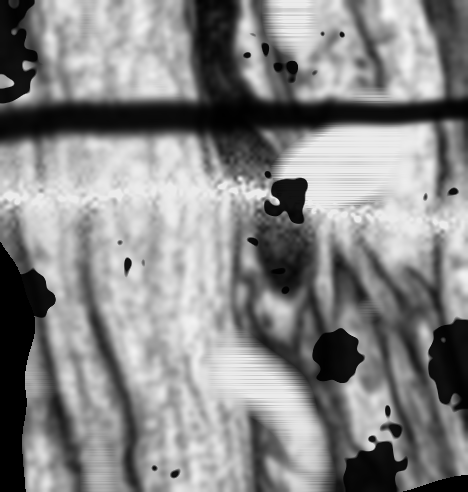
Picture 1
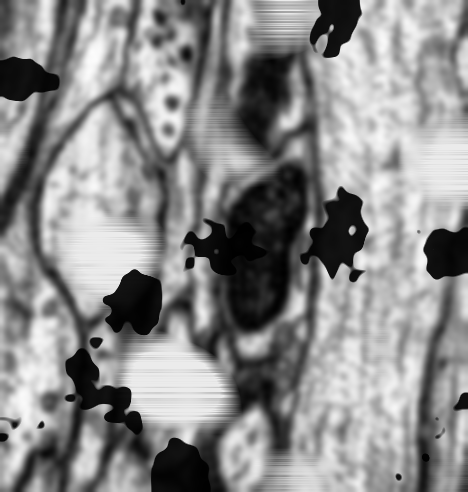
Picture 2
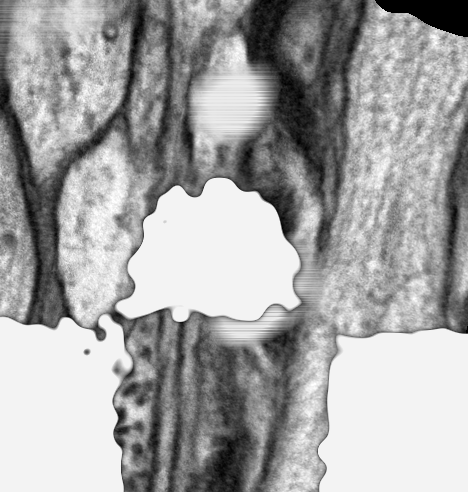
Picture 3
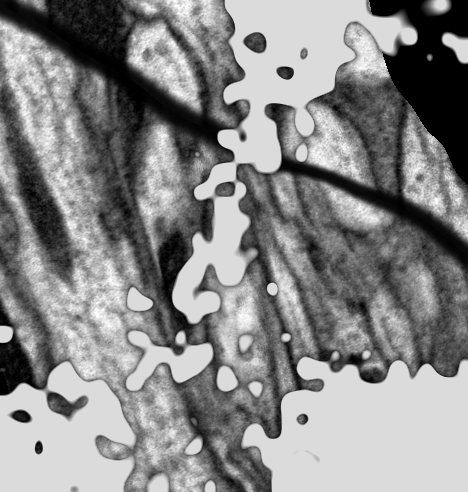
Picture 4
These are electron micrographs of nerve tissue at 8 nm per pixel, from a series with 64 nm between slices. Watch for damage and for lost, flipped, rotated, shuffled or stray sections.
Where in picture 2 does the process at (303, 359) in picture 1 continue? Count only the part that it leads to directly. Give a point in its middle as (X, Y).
(226, 367)

